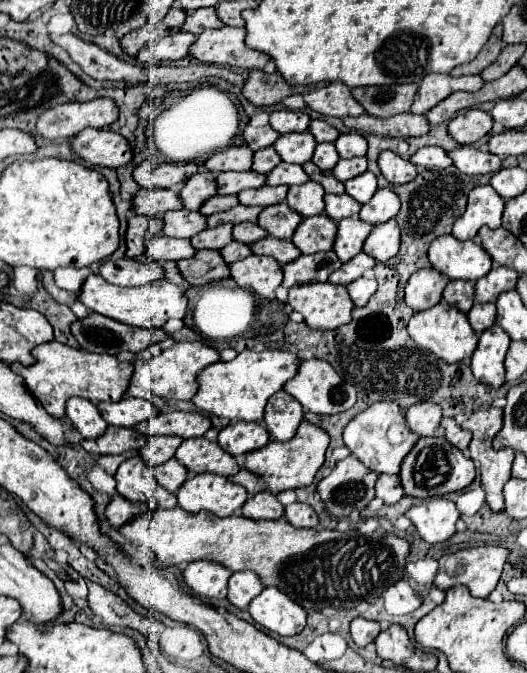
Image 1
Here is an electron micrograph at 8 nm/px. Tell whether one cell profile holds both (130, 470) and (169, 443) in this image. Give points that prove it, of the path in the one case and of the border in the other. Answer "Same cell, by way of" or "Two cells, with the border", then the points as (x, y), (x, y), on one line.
Two cells, with the border (139, 456), (142, 460), (144, 460), (146, 466), (149, 466), (152, 469)

